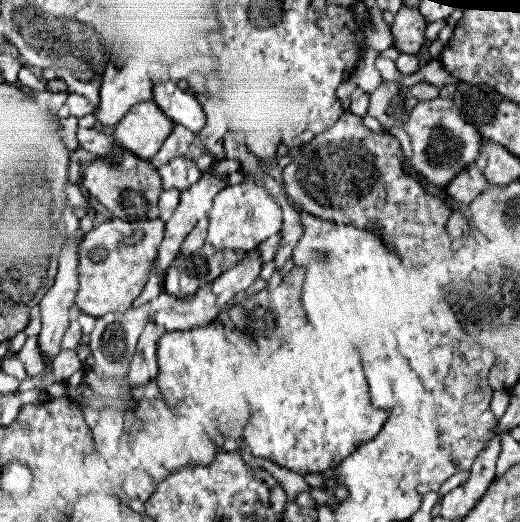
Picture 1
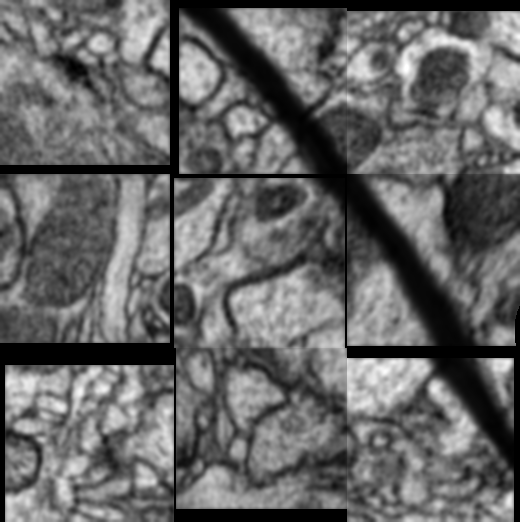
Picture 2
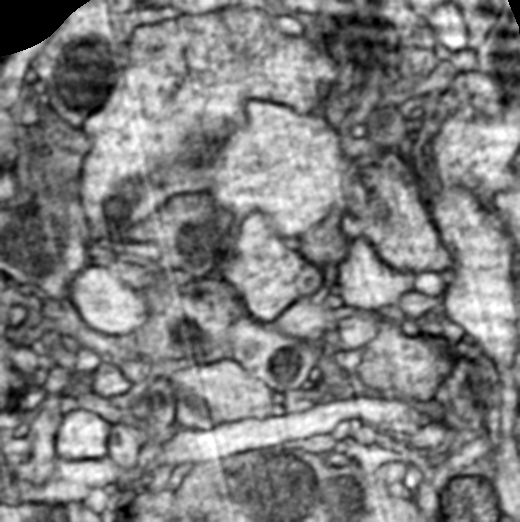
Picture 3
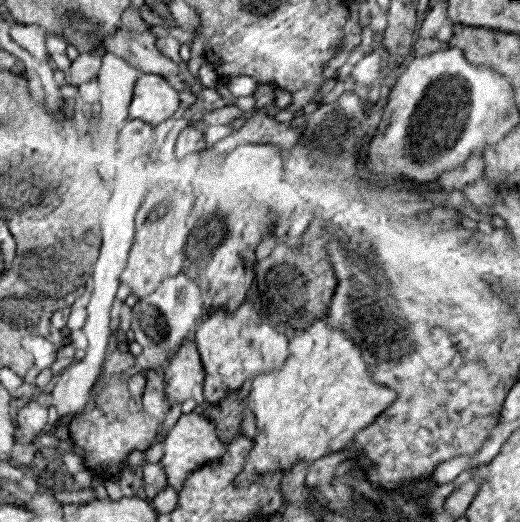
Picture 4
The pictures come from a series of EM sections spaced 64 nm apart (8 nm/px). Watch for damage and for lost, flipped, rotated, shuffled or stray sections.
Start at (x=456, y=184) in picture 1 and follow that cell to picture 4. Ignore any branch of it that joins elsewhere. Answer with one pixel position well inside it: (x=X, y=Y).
(x=473, y=171)

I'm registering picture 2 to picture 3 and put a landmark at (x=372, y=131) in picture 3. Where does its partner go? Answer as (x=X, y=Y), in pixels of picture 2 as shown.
(x=374, y=455)

